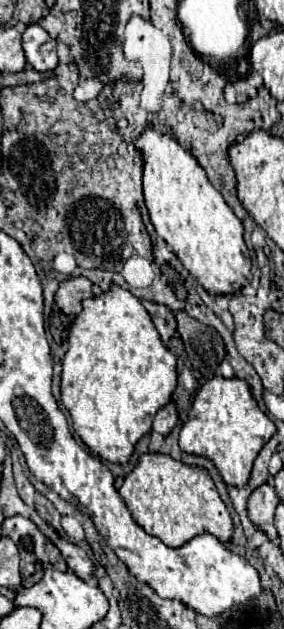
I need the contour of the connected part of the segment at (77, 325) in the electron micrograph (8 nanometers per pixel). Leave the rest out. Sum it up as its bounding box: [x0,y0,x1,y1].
[62,286,176,464]

